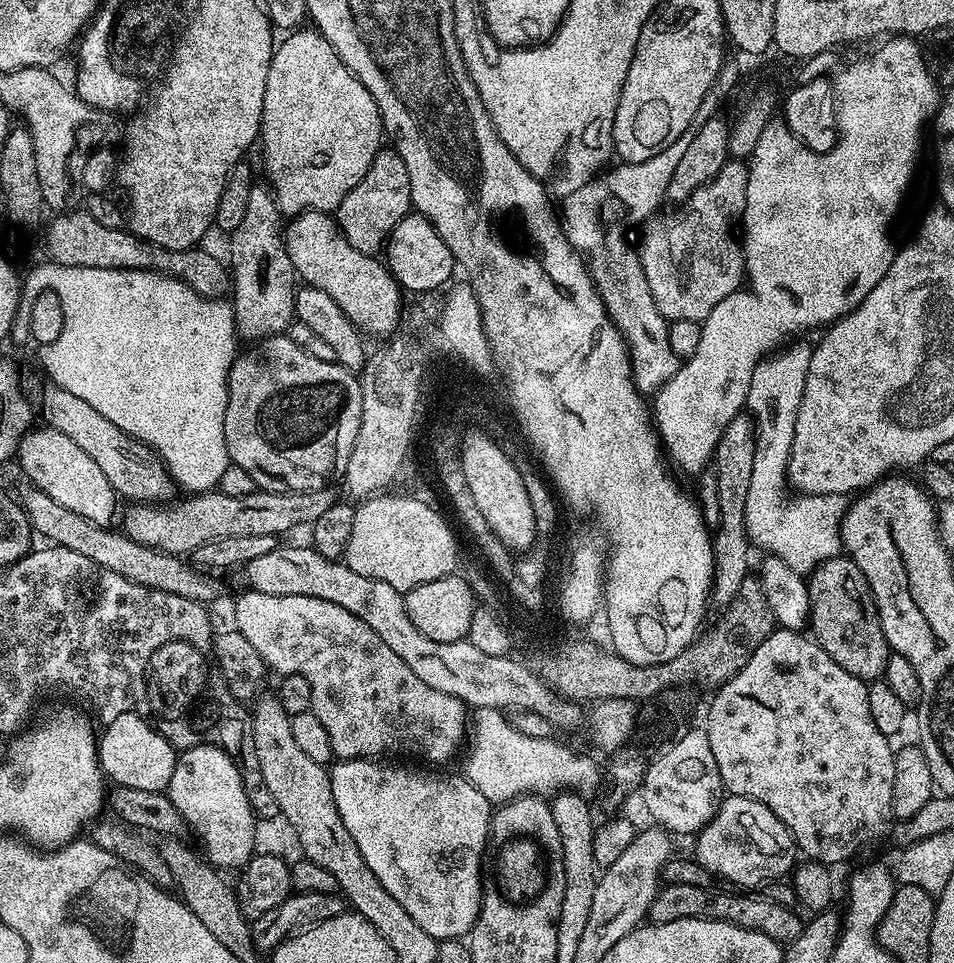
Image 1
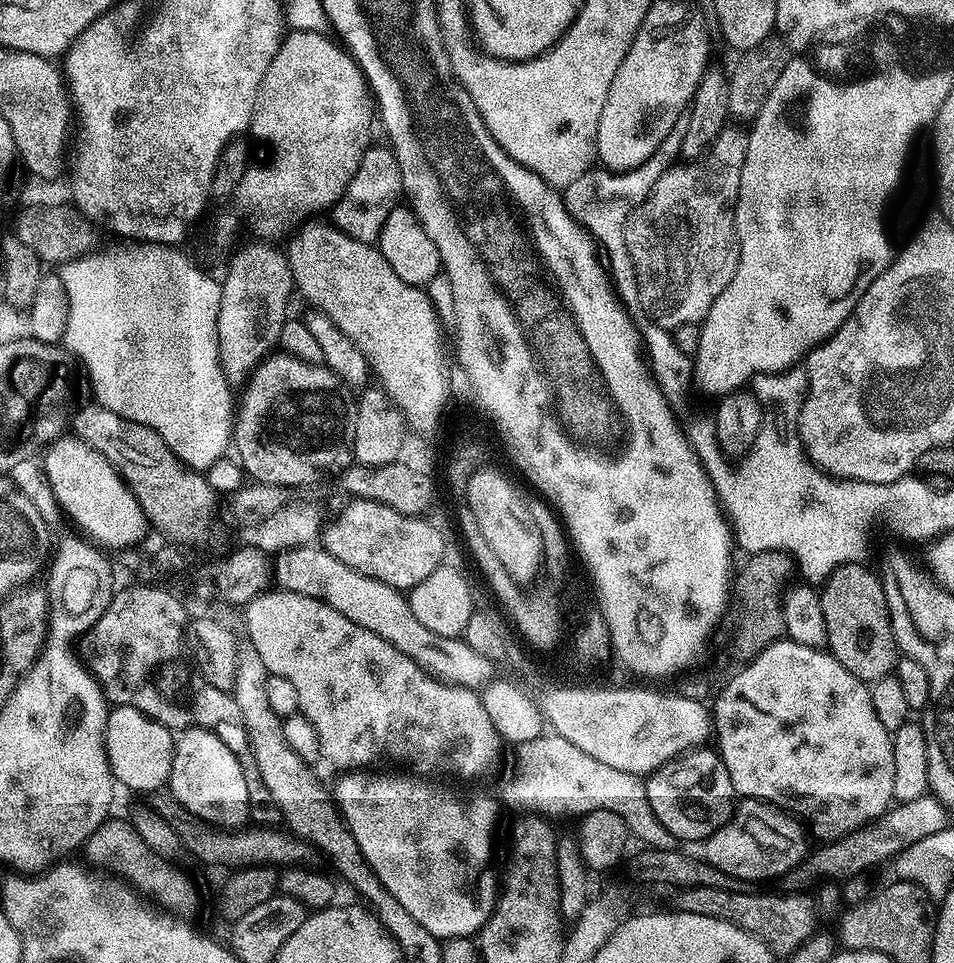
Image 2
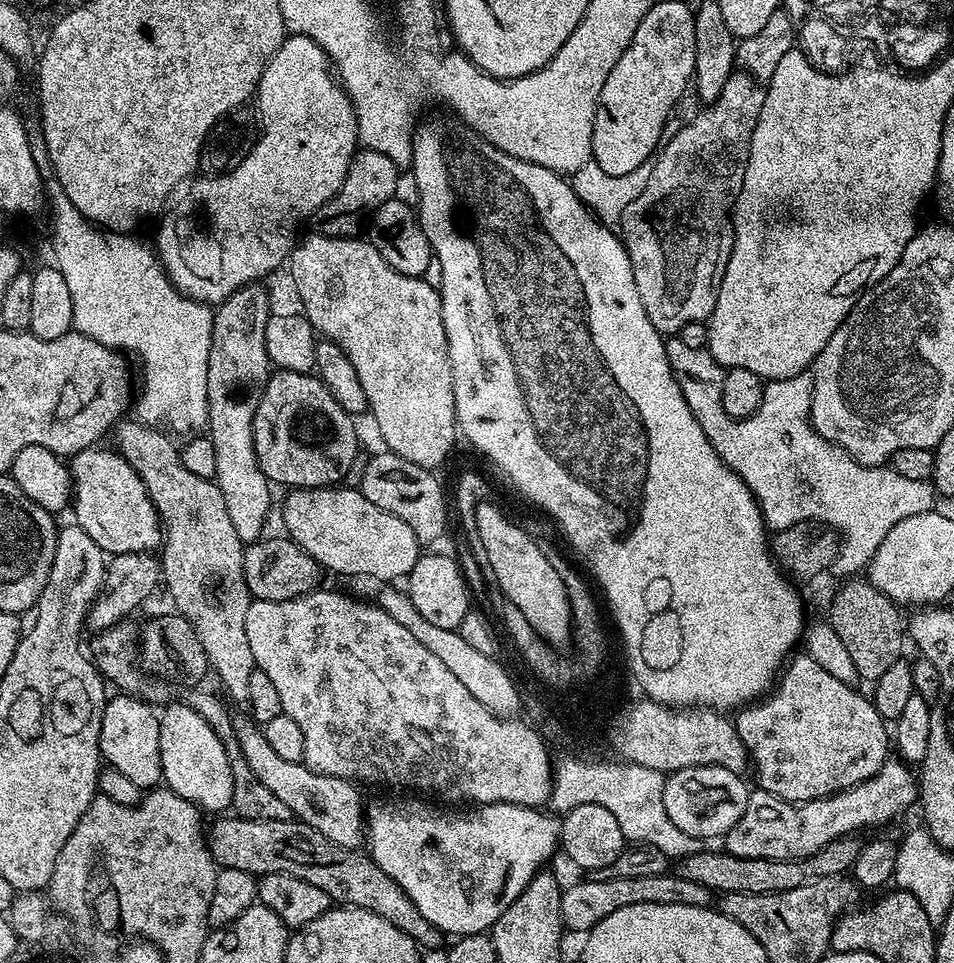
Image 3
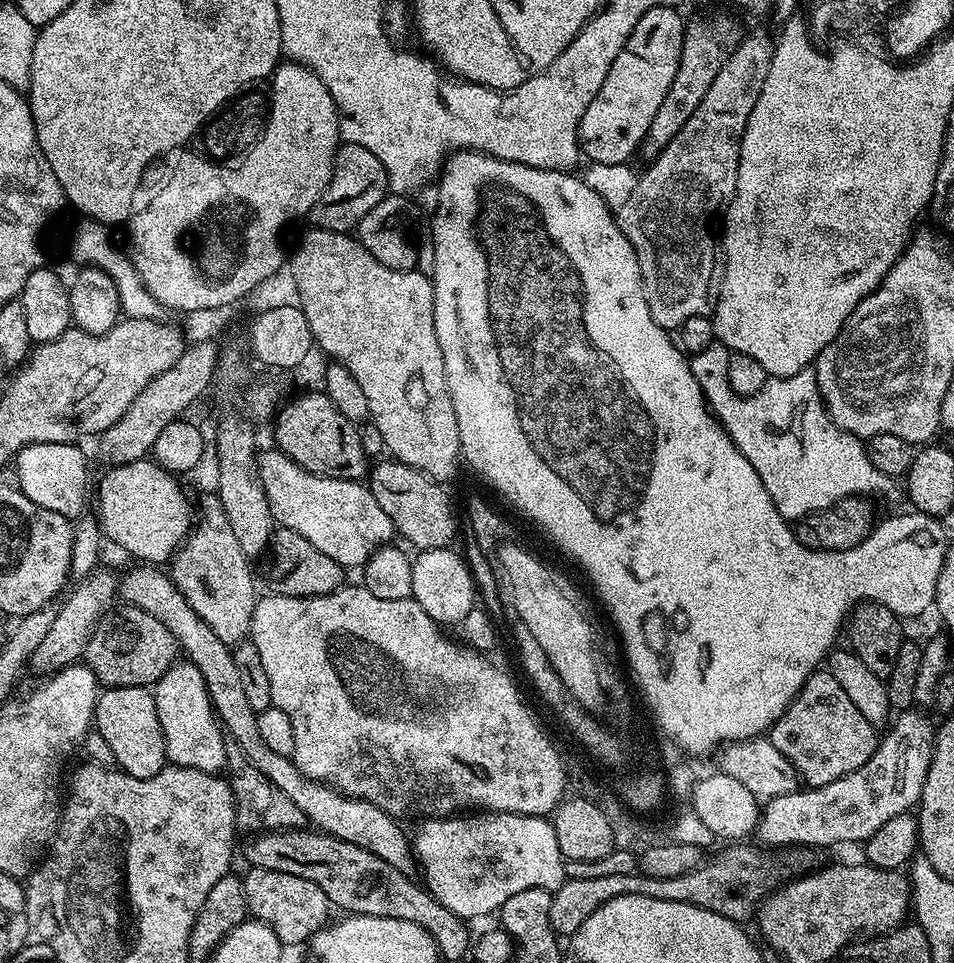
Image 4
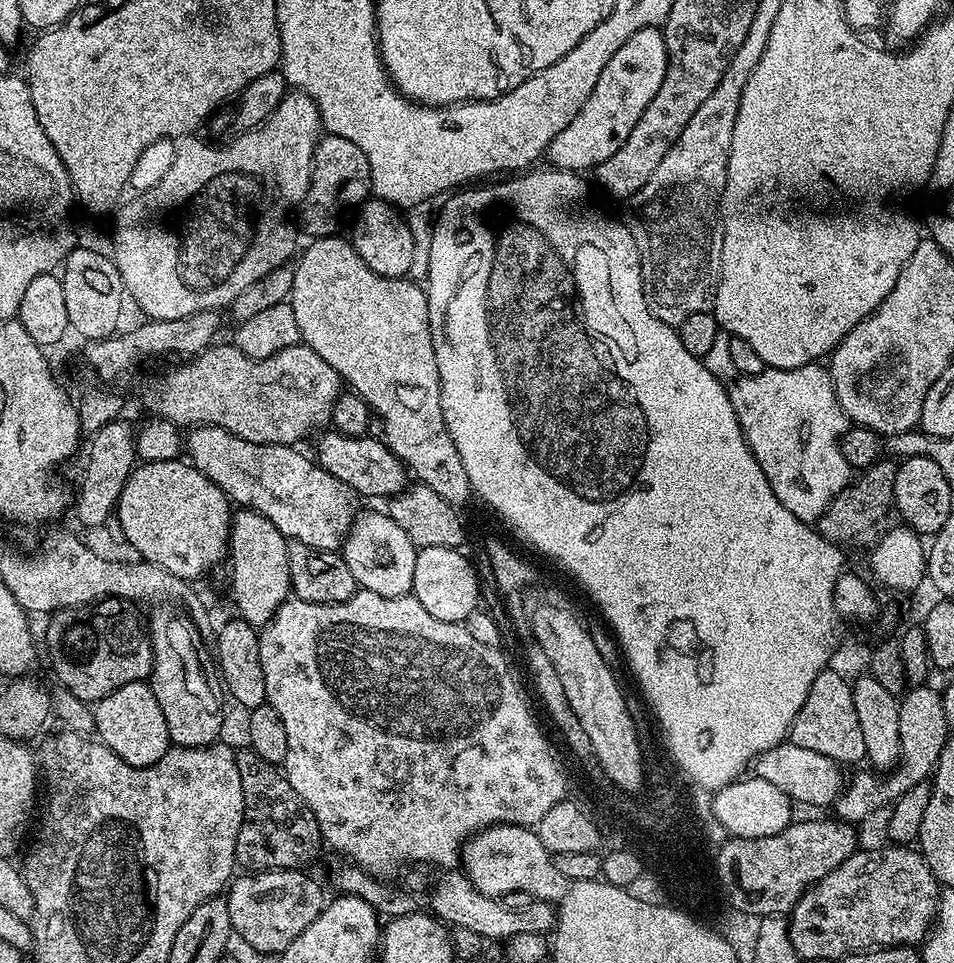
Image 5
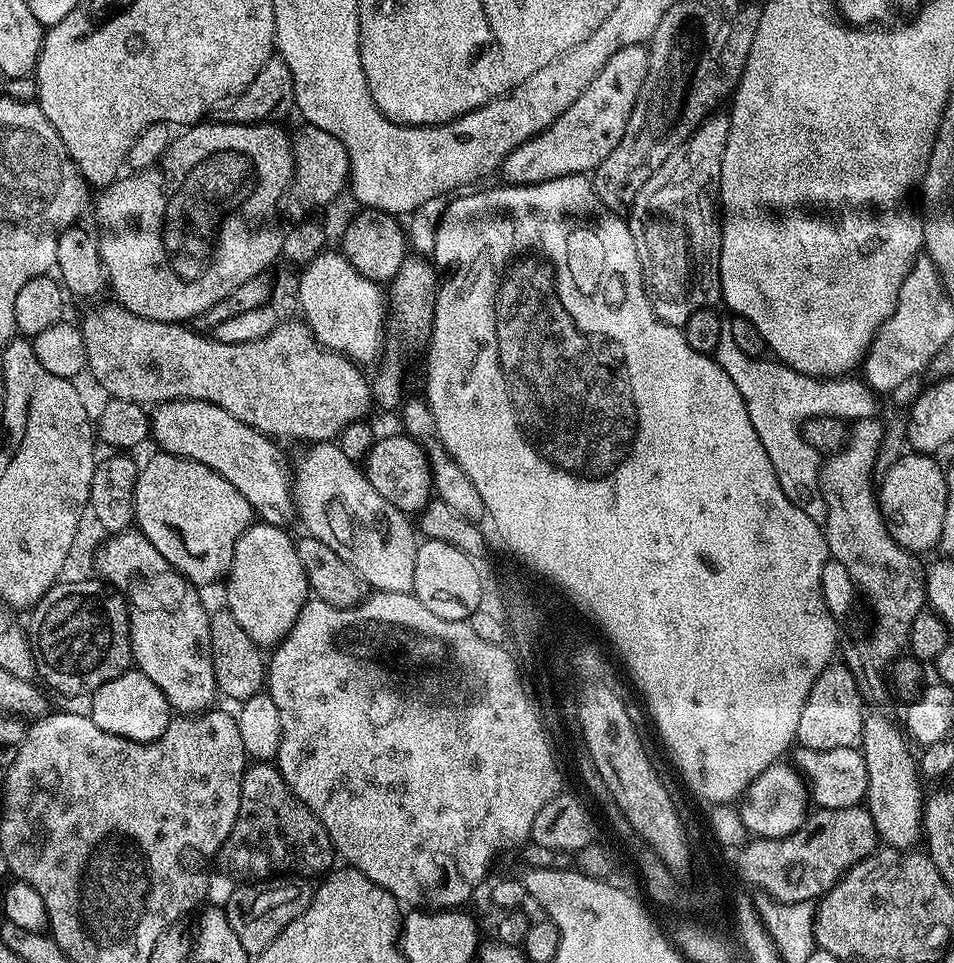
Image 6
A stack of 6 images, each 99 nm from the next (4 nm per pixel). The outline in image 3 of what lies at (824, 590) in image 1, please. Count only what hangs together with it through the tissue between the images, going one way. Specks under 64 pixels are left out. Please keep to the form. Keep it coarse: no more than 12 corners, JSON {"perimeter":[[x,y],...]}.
{"perimeter":[[848,578],[826,619],[860,680],[874,682],[906,644],[901,609]]}

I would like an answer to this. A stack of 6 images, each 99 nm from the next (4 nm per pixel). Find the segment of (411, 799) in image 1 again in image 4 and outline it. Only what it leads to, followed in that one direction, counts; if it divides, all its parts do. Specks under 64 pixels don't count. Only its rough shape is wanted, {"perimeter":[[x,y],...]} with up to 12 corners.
{"perimeter":[[428,818],[423,883],[465,922],[518,890],[556,892],[551,819]]}

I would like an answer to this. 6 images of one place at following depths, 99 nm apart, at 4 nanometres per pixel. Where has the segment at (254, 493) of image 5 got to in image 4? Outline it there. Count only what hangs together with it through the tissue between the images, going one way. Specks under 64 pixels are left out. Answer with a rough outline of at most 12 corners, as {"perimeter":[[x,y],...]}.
{"perimeter":[[259,453],[272,519],[346,570],[394,536],[371,487]]}

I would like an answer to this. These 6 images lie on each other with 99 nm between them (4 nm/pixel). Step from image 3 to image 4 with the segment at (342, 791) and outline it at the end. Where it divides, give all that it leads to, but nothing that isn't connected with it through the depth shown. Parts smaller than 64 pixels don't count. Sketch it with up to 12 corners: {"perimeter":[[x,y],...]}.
{"perimeter":[[167,571],[122,580],[198,666],[231,743],[313,829],[412,876],[399,823],[262,742],[233,649]]}

